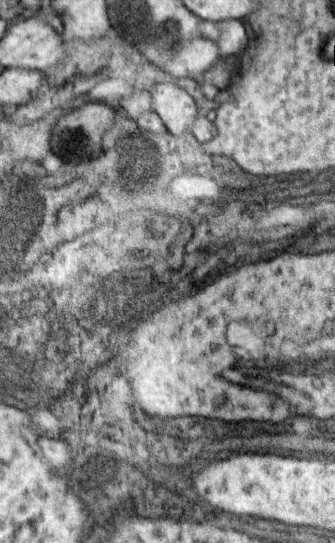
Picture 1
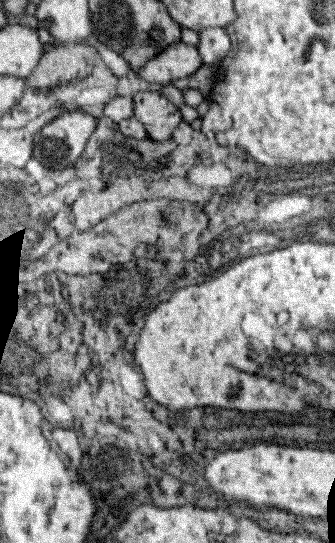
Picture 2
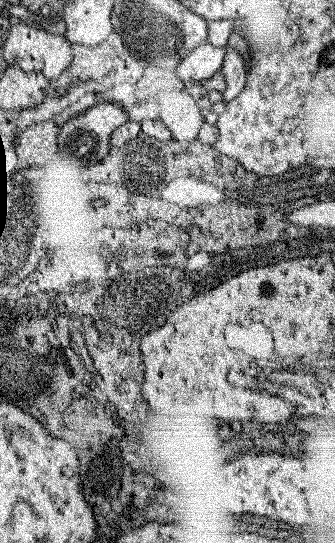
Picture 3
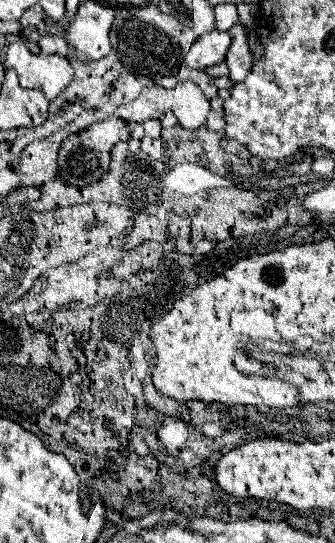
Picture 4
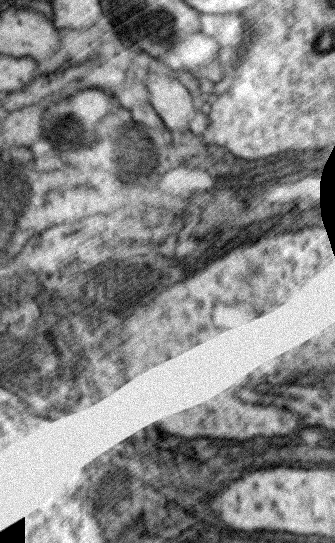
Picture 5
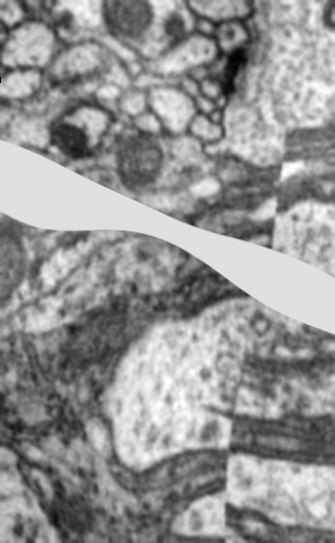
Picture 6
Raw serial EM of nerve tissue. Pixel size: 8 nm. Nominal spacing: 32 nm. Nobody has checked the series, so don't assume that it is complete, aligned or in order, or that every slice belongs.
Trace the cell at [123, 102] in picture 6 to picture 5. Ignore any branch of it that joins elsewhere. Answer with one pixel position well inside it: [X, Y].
[129, 97]

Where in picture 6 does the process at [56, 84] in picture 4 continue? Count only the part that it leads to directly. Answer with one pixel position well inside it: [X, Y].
[31, 46]

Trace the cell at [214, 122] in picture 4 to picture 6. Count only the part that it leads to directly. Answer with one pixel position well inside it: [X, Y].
[202, 127]

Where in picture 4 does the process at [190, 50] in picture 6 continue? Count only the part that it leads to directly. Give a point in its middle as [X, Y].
[212, 48]

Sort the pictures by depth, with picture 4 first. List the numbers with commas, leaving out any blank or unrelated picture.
4, 3, 5, 1, 2, 6

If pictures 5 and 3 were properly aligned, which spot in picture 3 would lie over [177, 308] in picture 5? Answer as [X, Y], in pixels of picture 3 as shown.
[189, 326]

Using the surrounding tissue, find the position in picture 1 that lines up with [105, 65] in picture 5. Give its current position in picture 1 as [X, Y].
[114, 79]

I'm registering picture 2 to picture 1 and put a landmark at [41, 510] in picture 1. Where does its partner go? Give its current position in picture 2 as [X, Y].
[56, 501]

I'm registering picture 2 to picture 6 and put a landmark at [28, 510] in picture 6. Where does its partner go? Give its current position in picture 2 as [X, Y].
[49, 476]

